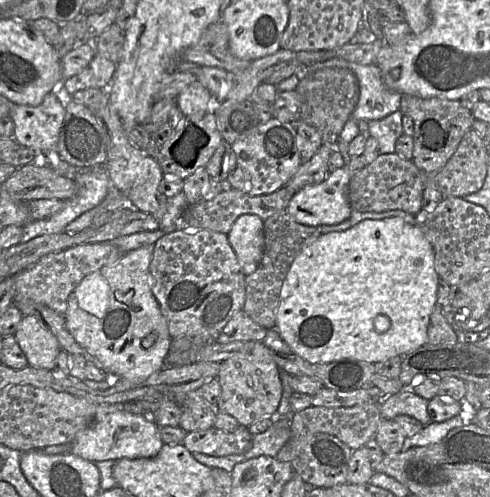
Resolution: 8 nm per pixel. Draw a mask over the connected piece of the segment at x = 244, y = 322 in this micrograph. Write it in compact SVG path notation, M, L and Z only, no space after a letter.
M243 310L238 311L221 330L216 342L227 344L235 341L263 342L267 329L254 322Z

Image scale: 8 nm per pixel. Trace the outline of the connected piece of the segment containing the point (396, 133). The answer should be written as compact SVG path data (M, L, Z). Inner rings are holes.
M399 109L382 119L367 122L369 134L378 141L380 154L395 153L396 140L404 133L402 117Z

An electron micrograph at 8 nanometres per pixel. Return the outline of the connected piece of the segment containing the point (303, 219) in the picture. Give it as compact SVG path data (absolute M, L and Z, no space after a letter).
M345 165L330 172L323 181L303 187L291 198L287 210L292 218L303 225L322 226L340 224L350 218L352 207L348 200L348 186L352 175Z

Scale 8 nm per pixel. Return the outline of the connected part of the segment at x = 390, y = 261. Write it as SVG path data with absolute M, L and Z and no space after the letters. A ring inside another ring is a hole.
M400 217L381 220L366 219L345 231L322 234L296 257L283 283L275 329L294 354L311 363L330 363L353 359L375 364L394 356L403 356L428 343L427 331L430 316L437 304L438 280L434 249L418 226L409 224ZM378 315L384 315L390 320L390 328L384 333L377 333L374 328L374 319Z

